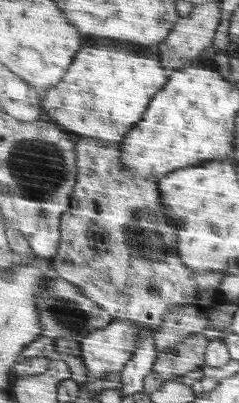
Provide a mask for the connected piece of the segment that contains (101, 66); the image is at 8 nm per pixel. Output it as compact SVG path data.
M116 40L116 45L84 47L84 51L80 51L80 59L75 61L68 79L64 79L60 87L52 87L52 91L48 91L44 111L64 129L88 135L90 139L98 137L108 143L126 139L134 125L144 119L152 99L167 86L172 75L160 59L142 53L134 45L124 45L123 40Z

